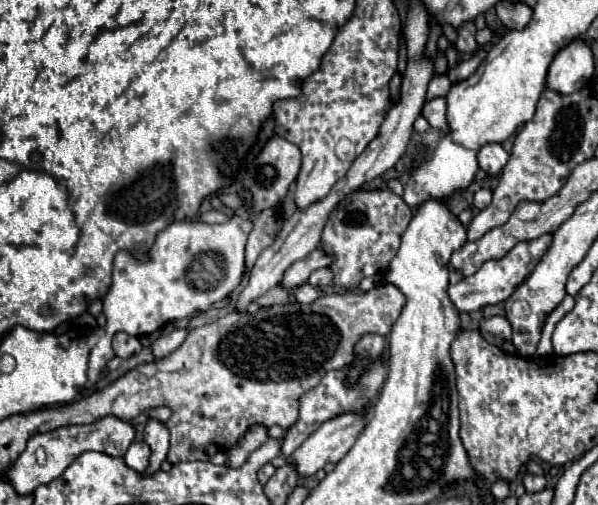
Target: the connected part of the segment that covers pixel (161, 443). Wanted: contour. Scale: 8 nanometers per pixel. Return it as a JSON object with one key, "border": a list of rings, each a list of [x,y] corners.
{"border":[[[148,419],[148,425],[144,429],[144,441],[152,449],[150,469],[146,469],[146,473],[154,473],[160,469],[160,463],[166,459],[168,449],[170,449],[170,433],[168,433],[166,425],[158,419]]]}

